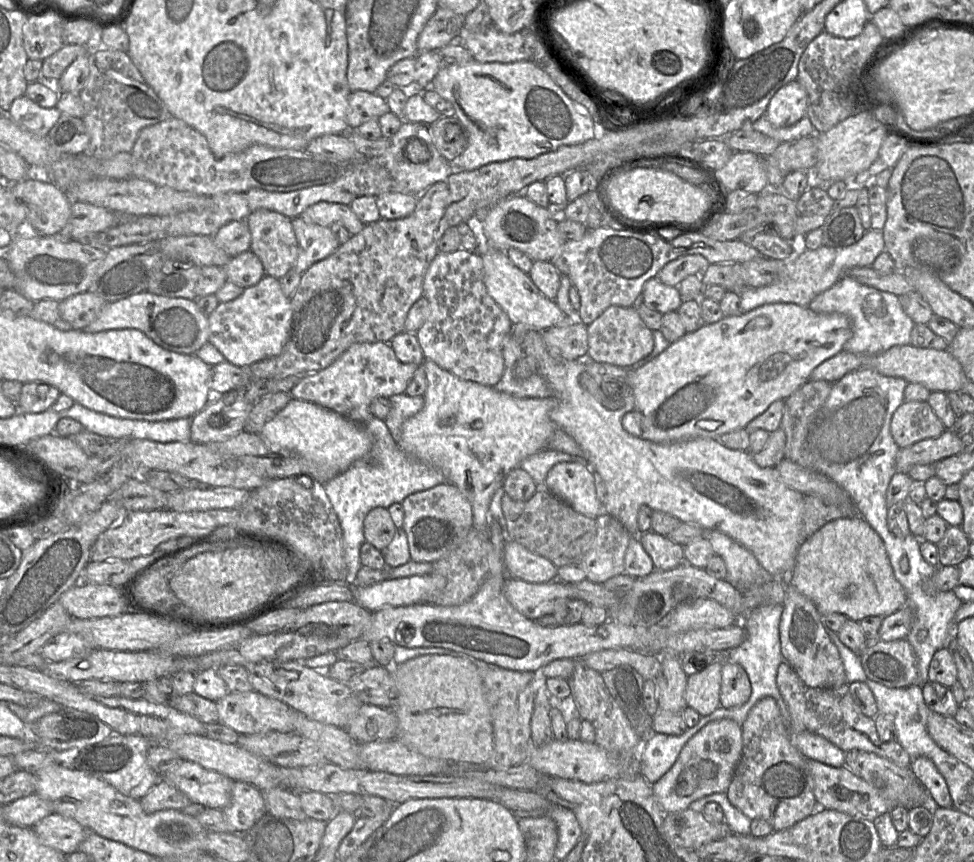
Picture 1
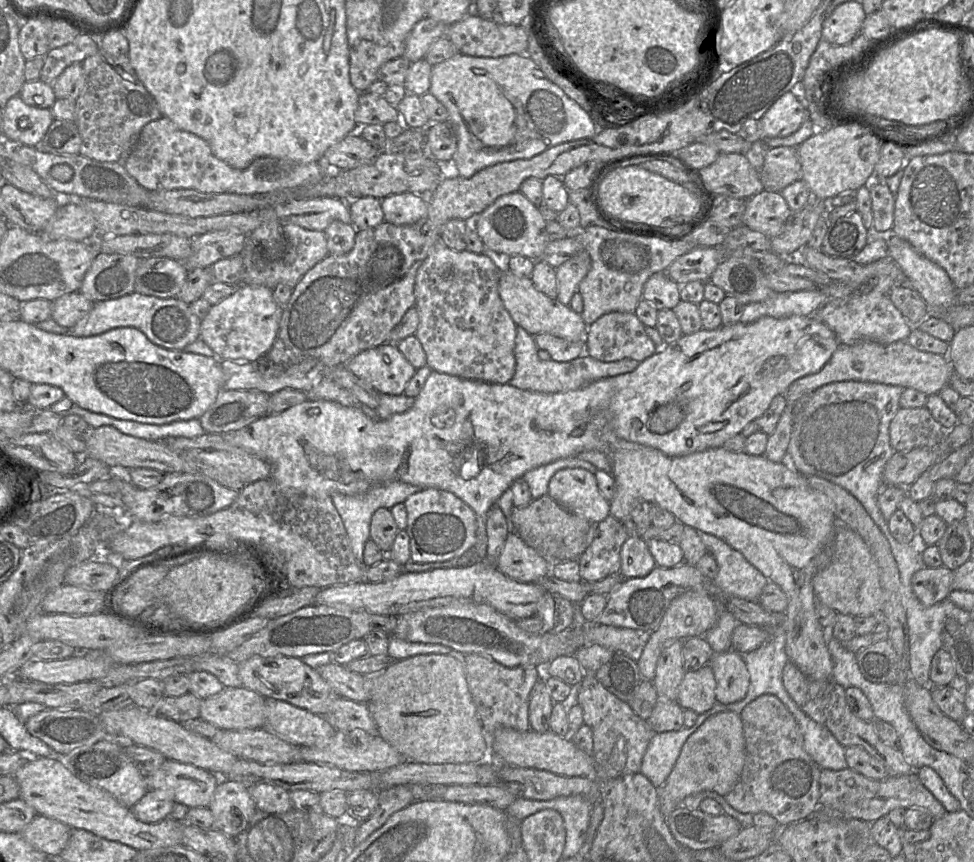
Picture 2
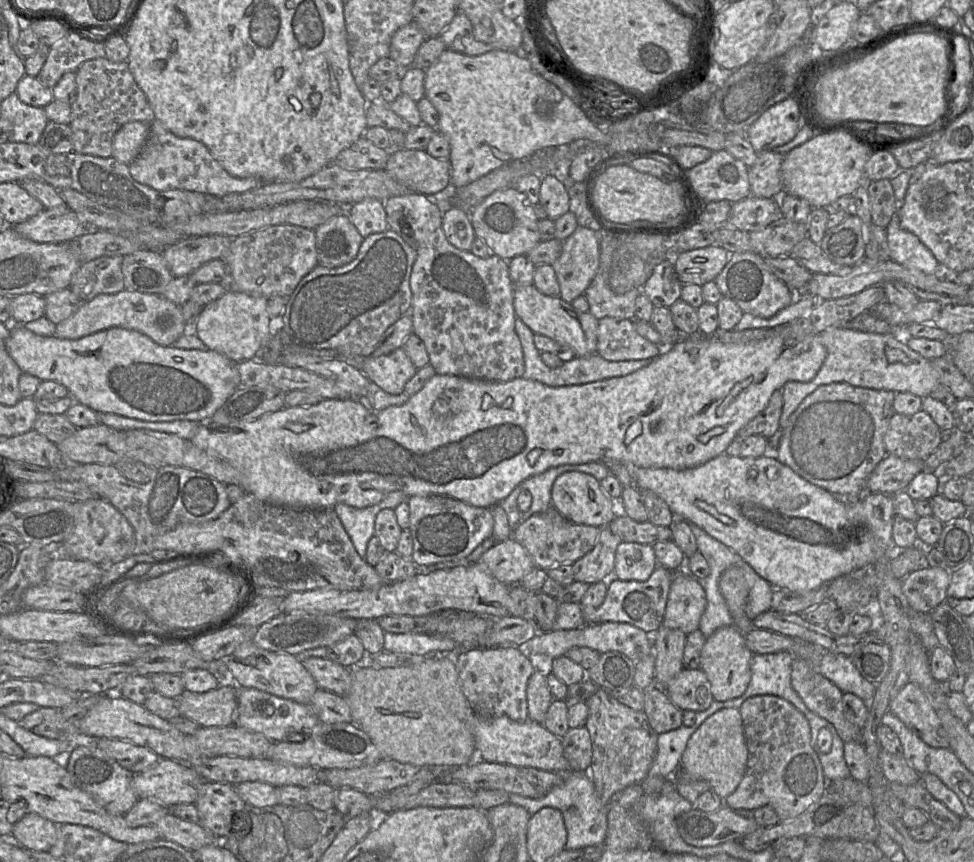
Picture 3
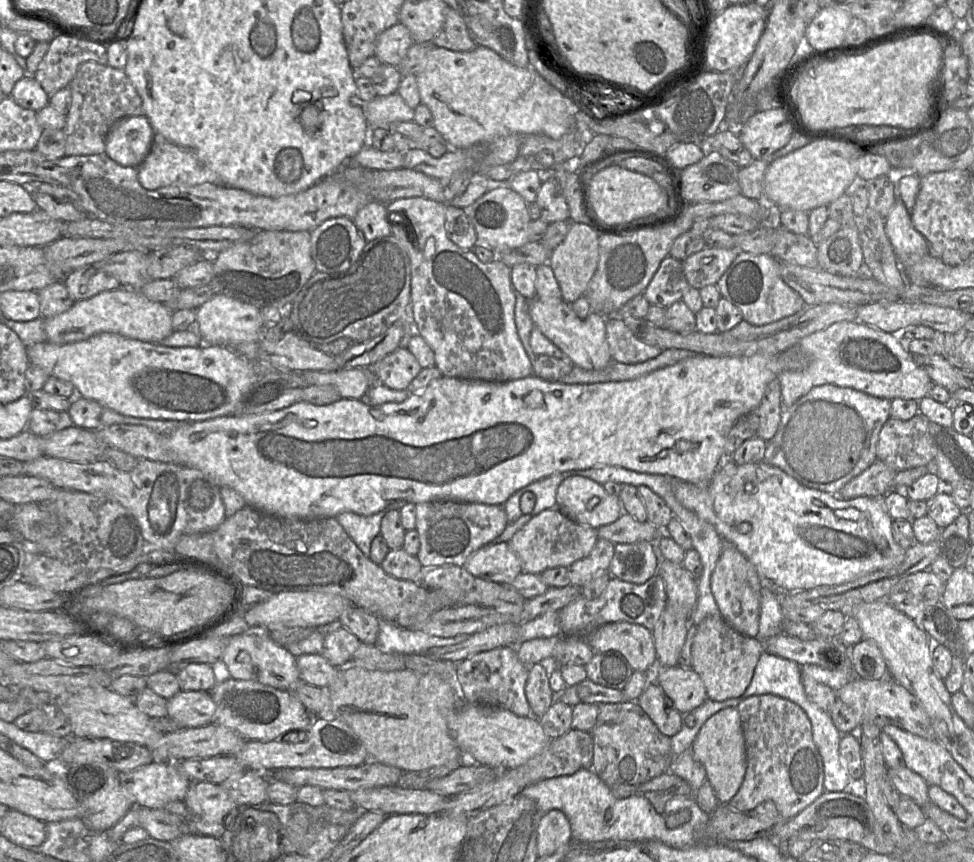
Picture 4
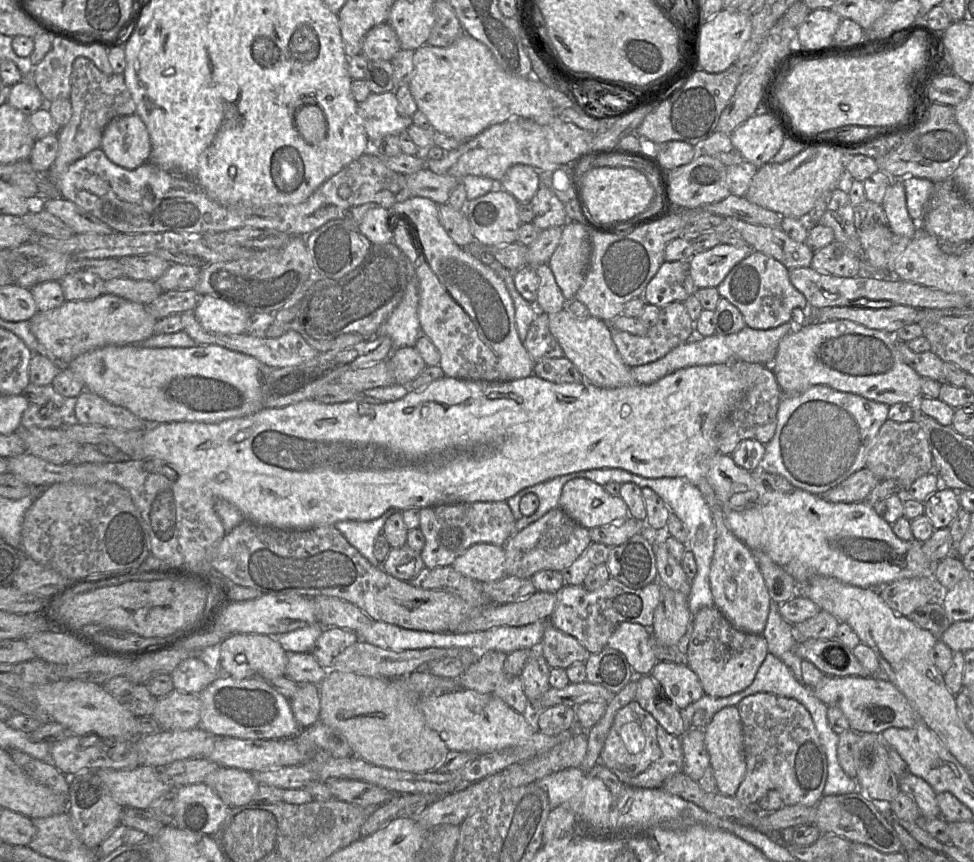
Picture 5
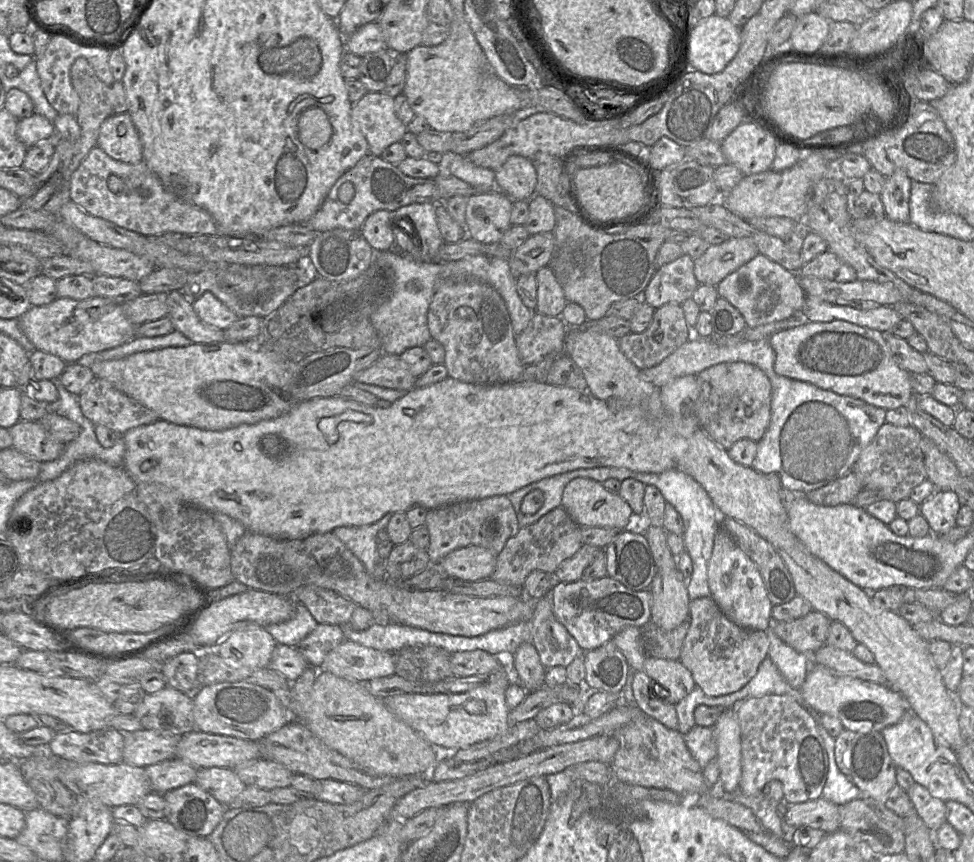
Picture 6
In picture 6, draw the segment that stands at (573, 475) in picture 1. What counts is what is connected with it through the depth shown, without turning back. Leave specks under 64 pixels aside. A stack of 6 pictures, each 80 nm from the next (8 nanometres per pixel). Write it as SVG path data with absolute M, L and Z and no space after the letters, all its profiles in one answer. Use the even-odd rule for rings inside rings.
M586 477L572 479L566 485L561 507L581 527L605 527L623 531L634 523L631 507L618 493L613 493L607 490L602 483Z

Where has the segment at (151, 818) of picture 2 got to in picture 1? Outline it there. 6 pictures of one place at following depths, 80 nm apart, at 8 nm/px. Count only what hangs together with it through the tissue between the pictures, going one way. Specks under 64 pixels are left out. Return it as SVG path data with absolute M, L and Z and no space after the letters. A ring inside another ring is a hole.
M160 779L140 802L143 811L147 814L167 809L182 810L191 803L186 795L164 779Z

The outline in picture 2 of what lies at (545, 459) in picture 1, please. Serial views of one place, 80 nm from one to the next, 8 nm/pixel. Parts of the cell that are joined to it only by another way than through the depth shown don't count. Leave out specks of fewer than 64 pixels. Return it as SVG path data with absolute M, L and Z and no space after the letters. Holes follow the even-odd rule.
M576 456L557 459L548 464L531 469L521 478L528 484L532 500L548 494L550 479L558 470L564 468L584 468L593 474L597 471L596 466Z

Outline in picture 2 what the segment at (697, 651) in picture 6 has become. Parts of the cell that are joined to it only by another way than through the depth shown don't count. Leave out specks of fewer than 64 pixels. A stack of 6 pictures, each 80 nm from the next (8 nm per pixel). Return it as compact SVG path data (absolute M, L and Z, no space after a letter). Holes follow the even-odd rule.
M730 649L713 653L710 662L716 680L715 697L721 704L742 700L749 688L749 673L741 653Z

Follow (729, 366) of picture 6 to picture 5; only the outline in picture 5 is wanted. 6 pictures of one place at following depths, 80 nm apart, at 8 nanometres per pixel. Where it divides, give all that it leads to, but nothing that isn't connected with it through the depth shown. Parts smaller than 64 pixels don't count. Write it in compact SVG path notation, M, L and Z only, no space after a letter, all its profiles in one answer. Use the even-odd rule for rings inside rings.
M745 361L729 362L733 369L745 380L746 392L738 405L718 424L716 444L718 452L731 455L746 439L754 439L767 444L774 436L777 426L777 412L783 397L782 390L770 366Z

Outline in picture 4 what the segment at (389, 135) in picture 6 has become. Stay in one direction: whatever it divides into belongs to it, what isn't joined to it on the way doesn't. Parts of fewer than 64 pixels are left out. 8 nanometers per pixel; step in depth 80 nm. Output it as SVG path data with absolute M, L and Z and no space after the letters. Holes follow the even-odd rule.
M397 92L387 96L377 96L365 103L363 109L369 134L371 130L387 128L397 121L413 121L415 114L415 110L410 108Z

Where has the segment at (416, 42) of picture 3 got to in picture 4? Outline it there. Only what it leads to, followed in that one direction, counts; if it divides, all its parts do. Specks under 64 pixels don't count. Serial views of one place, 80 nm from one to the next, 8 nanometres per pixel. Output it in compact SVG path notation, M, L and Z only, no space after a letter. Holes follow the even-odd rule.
M397 23L378 36L374 56L382 64L397 66L413 43L408 28Z

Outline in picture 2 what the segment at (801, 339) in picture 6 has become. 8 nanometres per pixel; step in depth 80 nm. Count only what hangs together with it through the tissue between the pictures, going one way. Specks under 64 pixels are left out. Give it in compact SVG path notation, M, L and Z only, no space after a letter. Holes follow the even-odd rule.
M868 340L859 341L853 345L839 343L831 358L820 371L795 380L782 394L786 398L786 407L774 432L768 436L763 456L775 463L787 462L794 404L801 397L813 393L825 384L847 380L873 382L900 386L904 389L913 388L930 396L938 394L943 387L947 386L953 374L954 370L948 356L917 350L907 341L897 341L890 344L880 344Z

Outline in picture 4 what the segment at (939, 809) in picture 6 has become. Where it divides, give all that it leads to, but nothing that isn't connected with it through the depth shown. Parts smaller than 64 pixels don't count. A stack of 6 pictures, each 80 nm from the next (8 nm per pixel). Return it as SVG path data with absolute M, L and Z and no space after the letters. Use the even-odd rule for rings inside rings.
M906 765L888 768L887 776L902 796L911 798L920 807L931 802L928 793L929 784Z

